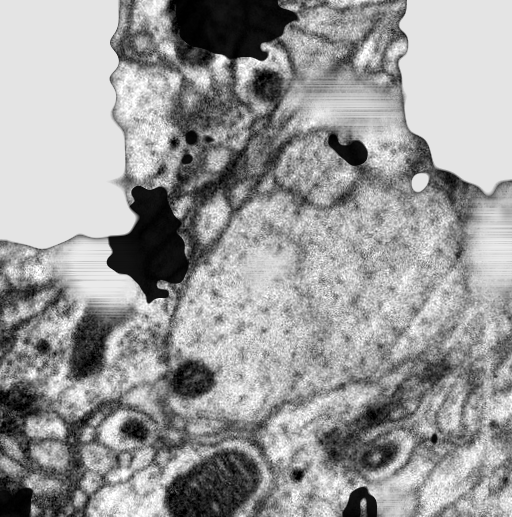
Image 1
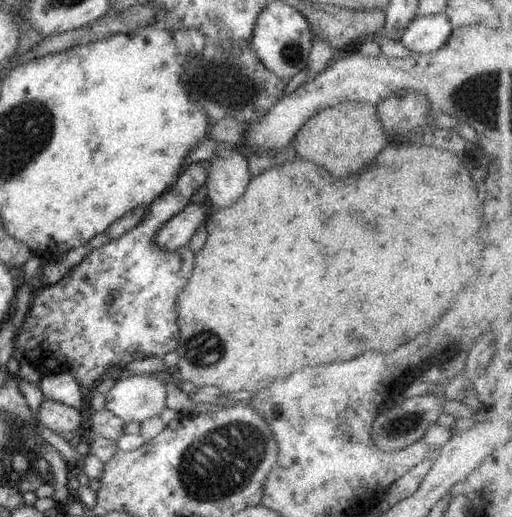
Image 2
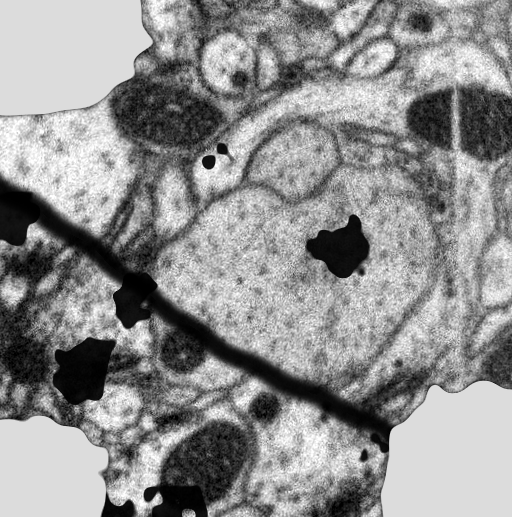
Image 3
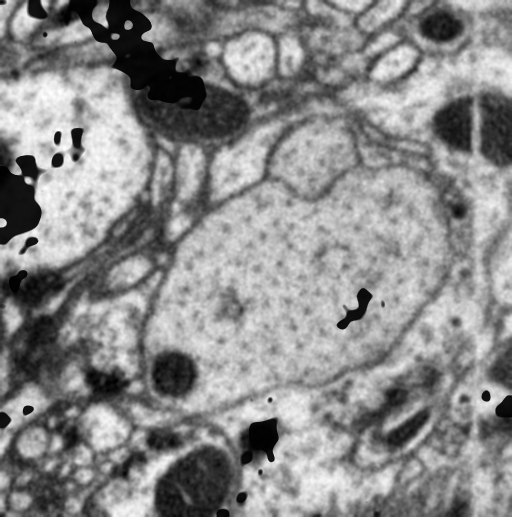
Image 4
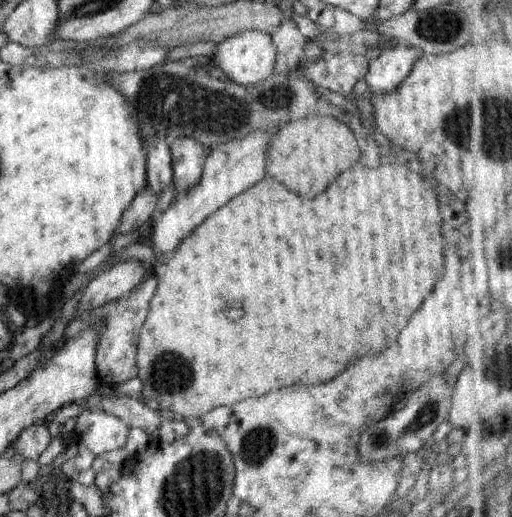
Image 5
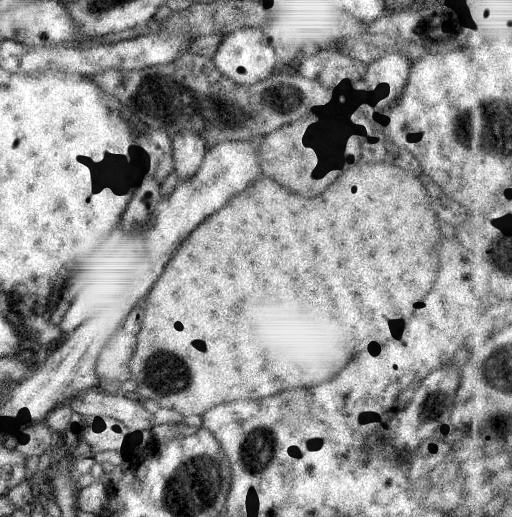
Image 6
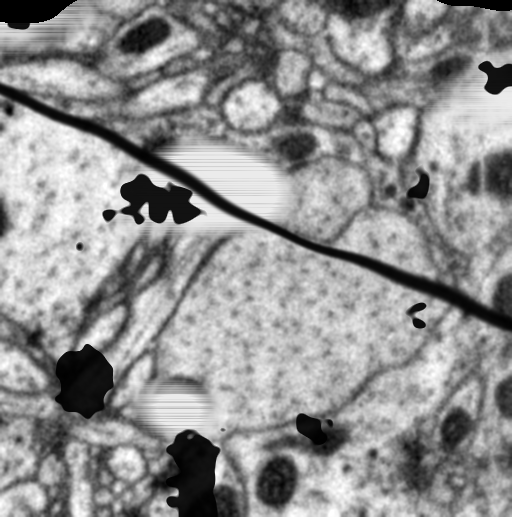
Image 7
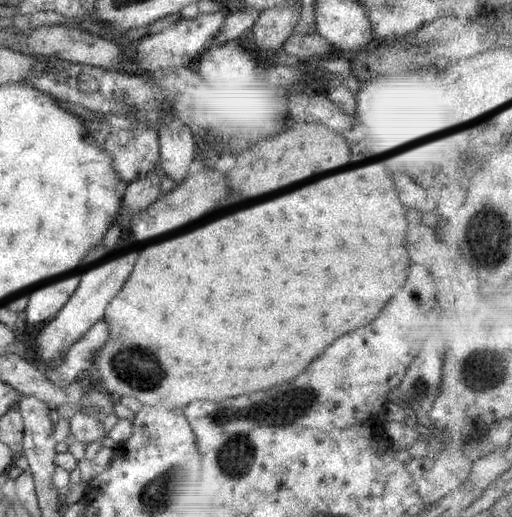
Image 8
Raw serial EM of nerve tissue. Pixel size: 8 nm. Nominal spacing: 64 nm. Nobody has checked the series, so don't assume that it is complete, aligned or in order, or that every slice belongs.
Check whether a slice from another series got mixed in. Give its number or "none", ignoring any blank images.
none

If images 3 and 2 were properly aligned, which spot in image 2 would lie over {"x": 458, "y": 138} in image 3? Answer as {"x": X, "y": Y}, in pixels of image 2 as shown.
{"x": 506, "y": 123}

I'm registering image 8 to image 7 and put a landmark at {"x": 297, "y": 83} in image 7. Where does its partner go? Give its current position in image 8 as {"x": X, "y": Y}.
{"x": 277, "y": 45}

